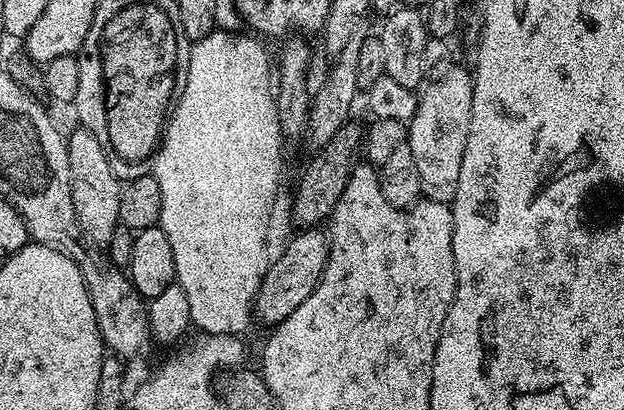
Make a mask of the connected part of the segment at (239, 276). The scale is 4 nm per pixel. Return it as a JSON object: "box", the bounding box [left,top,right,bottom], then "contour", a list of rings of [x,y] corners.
{"box":[150,31,282,337],"contour":[[[239,31],[211,32],[206,38],[195,41],[191,45],[188,57],[188,73],[182,81],[182,87],[174,101],[174,107],[166,121],[162,139],[156,149],[156,155],[150,164],[151,175],[156,177],[158,190],[162,190],[162,210],[158,227],[170,238],[170,250],[174,252],[175,283],[186,290],[186,298],[190,302],[190,318],[201,333],[209,336],[226,334],[243,337],[248,323],[254,320],[256,295],[262,286],[262,278],[268,272],[270,255],[268,256],[268,219],[272,216],[272,207],[276,204],[276,191],[280,188],[280,144],[282,137],[279,131],[278,114],[274,99],[274,72],[268,69],[268,56],[261,41],[255,35],[242,36]]]}

